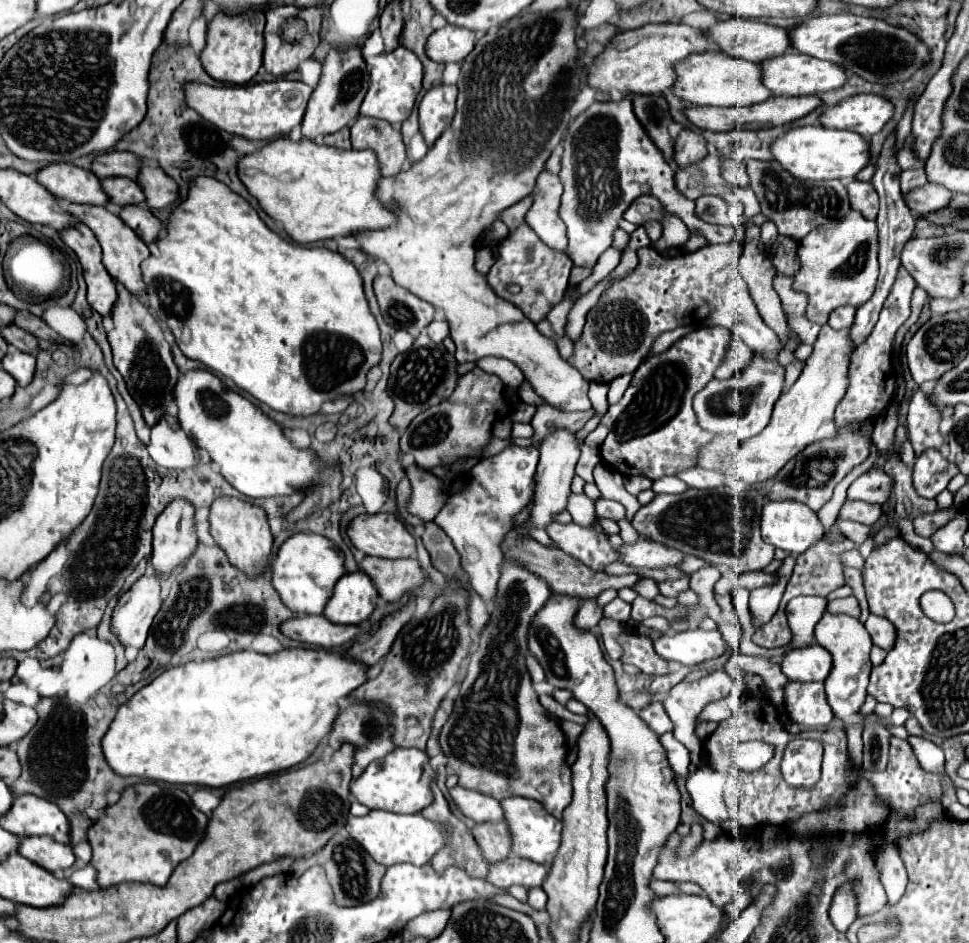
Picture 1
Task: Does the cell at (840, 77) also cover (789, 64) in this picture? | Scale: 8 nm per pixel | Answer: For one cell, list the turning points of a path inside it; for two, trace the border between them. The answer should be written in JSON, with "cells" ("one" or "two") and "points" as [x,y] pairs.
{"cells":"one","points":[[823,73]]}

